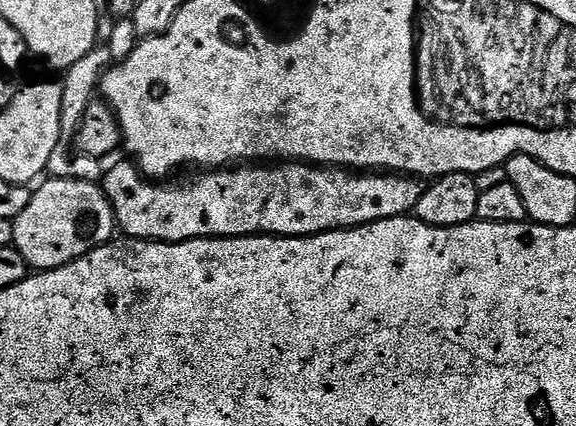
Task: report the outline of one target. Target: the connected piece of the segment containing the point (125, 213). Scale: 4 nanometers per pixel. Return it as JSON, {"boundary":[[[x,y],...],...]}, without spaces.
{"boundary":[[[279,161],[274,165],[239,165],[234,169],[211,169],[206,173],[199,173],[196,179],[183,183],[178,187],[171,182],[148,181],[143,172],[135,166],[134,162],[119,163],[107,171],[107,176],[101,179],[103,192],[107,194],[107,200],[115,214],[115,222],[120,232],[129,239],[146,239],[153,243],[183,243],[187,239],[242,239],[253,235],[273,235],[276,237],[298,237],[301,235],[320,235],[326,231],[345,231],[349,227],[364,227],[366,223],[376,223],[382,219],[392,219],[398,215],[410,216],[415,210],[417,201],[421,201],[425,187],[418,178],[398,173],[356,173],[351,169],[337,167],[324,167],[300,163],[298,161]]]}

